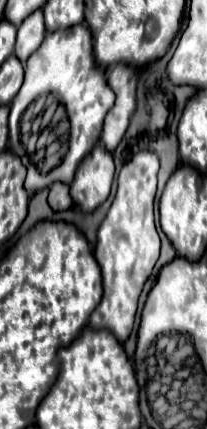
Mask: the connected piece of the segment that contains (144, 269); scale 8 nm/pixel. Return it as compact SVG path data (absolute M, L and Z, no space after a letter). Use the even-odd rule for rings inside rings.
M139 152L121 168L115 200L97 234L95 260L103 274L103 298L93 310L89 326L95 330L109 328L109 332L113 332L121 344L133 330L139 294L159 258L159 234L153 220L157 170L159 160L155 152Z

